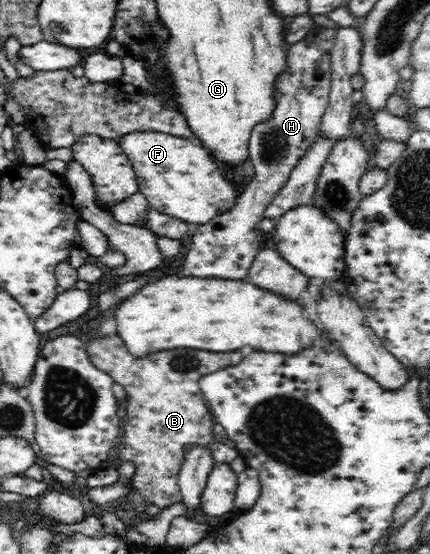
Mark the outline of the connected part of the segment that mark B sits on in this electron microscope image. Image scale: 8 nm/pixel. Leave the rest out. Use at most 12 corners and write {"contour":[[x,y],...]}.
{"contour":[[117,334],[86,343],[126,390],[117,449],[128,506],[169,507],[187,446],[213,443],[199,380],[241,352],[135,358]]}

